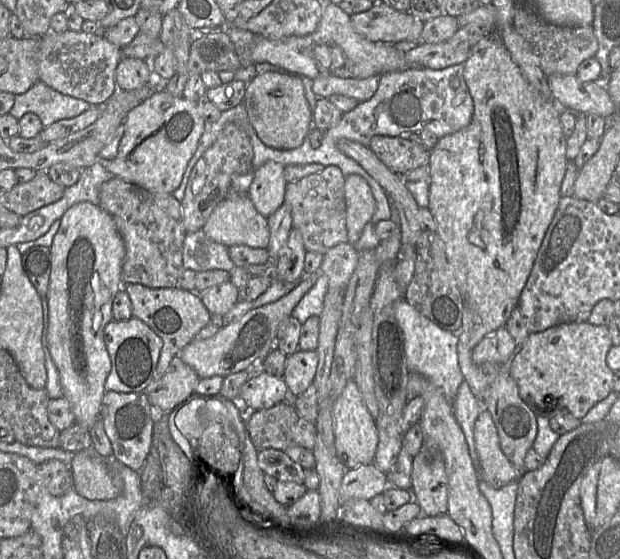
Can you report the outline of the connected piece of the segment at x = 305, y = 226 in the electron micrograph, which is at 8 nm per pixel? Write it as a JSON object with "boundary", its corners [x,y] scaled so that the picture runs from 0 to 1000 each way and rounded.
{"boundary":[[[531,295],[518,308],[465,326],[460,361],[468,370],[473,406],[484,415],[494,449],[524,454],[532,444],[561,433],[556,315],[547,299]]]}

